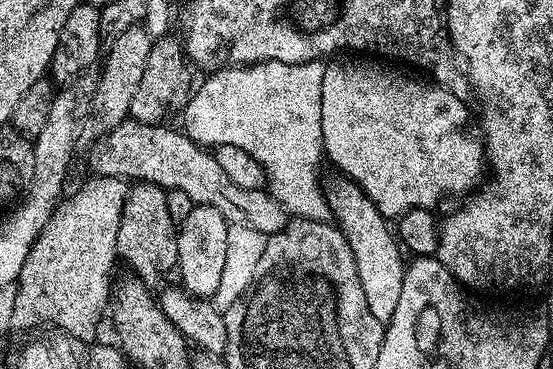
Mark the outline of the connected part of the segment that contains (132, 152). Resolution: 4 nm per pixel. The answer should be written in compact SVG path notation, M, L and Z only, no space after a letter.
M127 118L115 129L101 139L92 160L96 163L96 176L119 176L123 178L150 178L158 187L174 191L184 191L193 205L205 204L216 208L218 214L228 221L229 225L248 227L260 231L266 237L281 232L288 223L289 213L274 197L271 191L242 190L218 166L215 155L207 147L194 143L188 133L176 128L163 128L163 123L141 124L140 121Z

